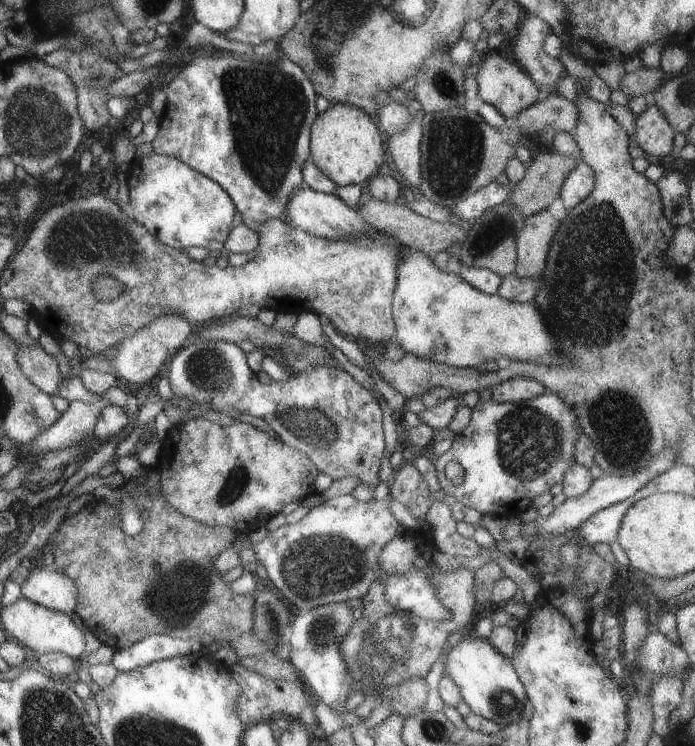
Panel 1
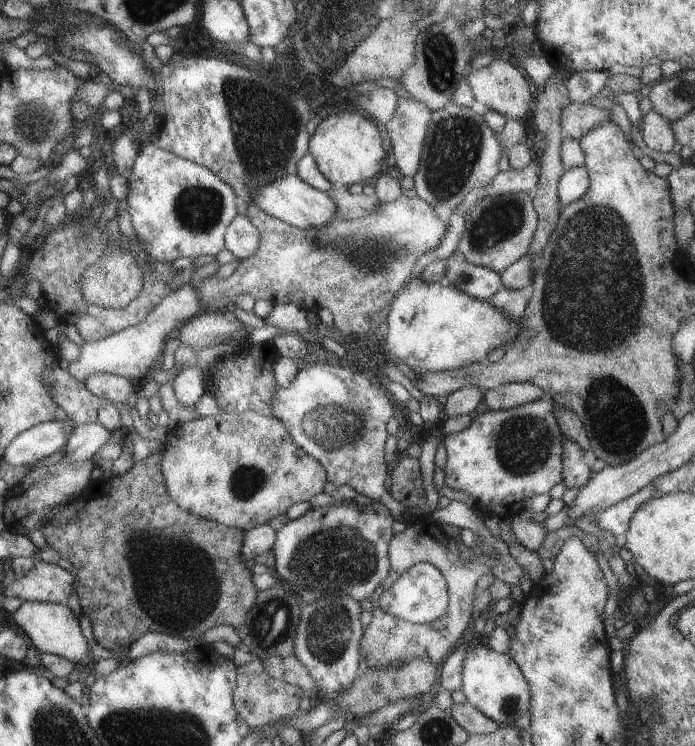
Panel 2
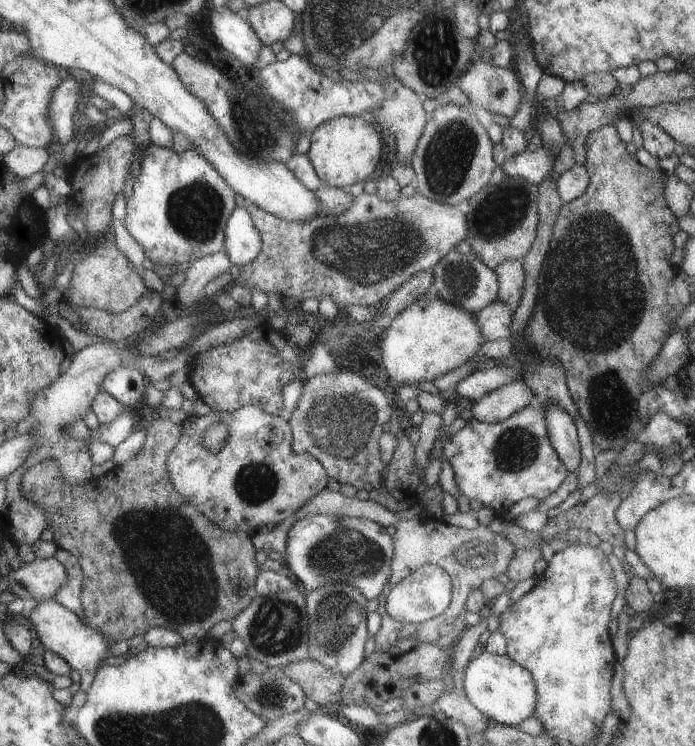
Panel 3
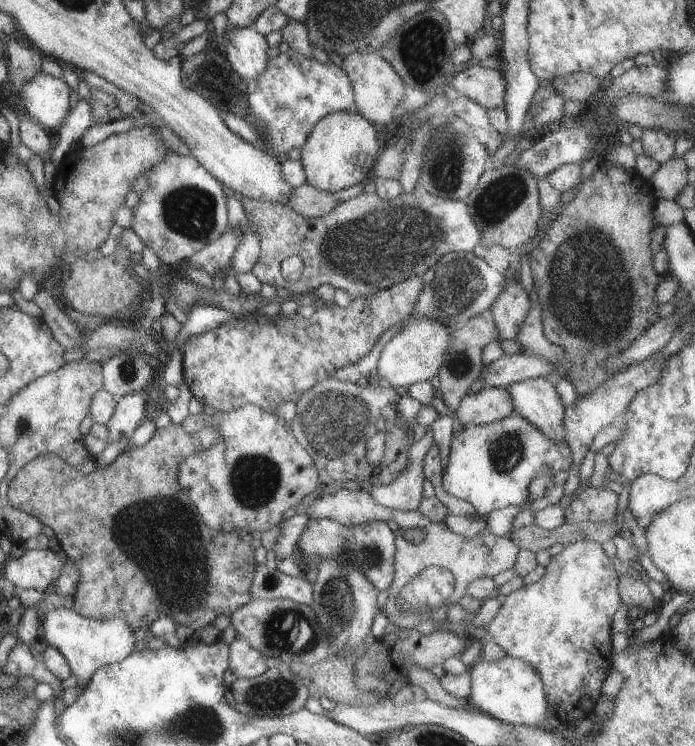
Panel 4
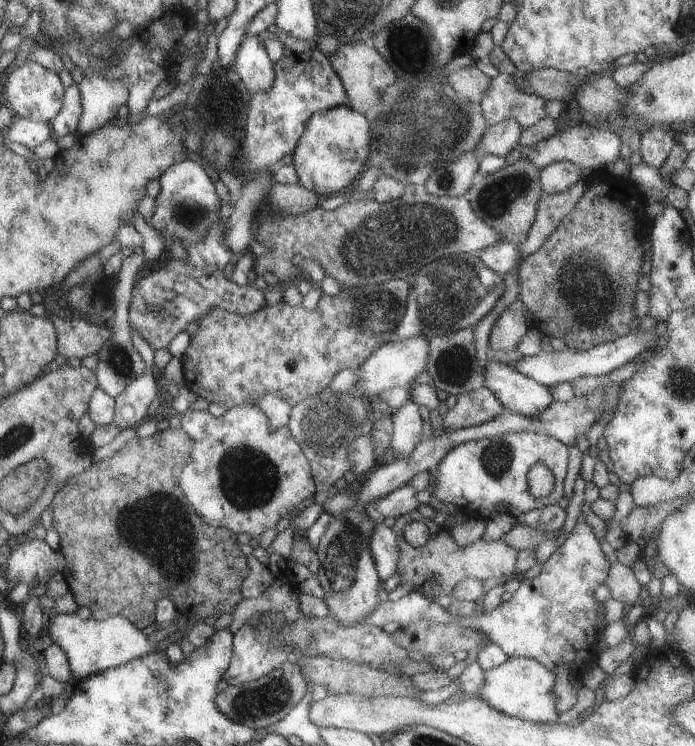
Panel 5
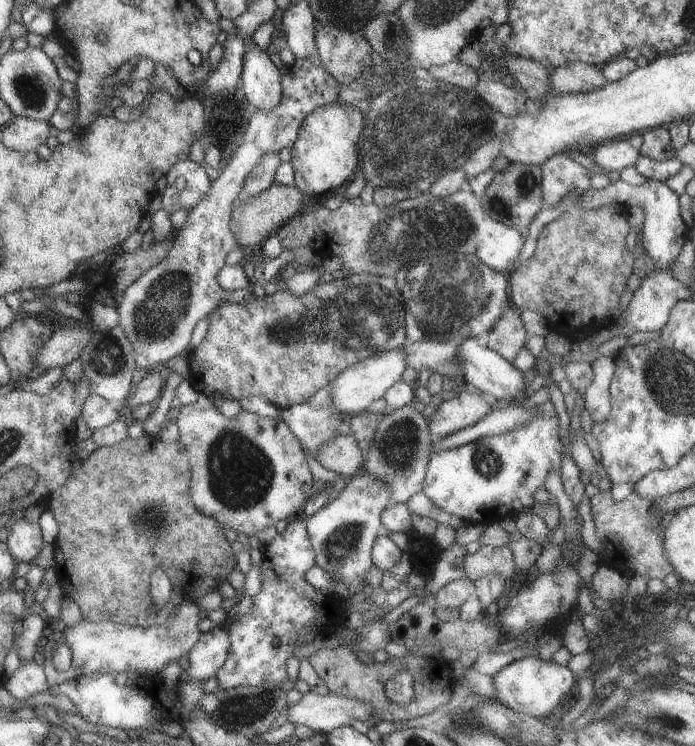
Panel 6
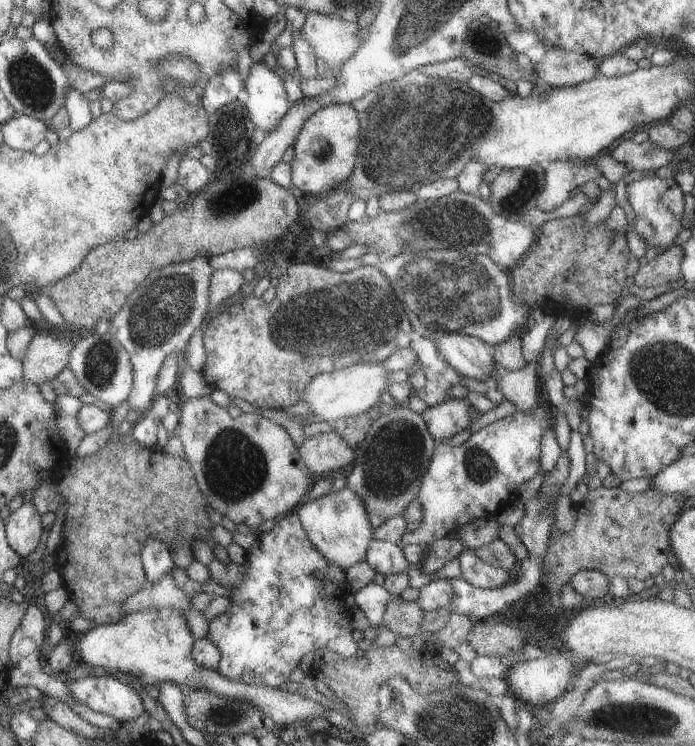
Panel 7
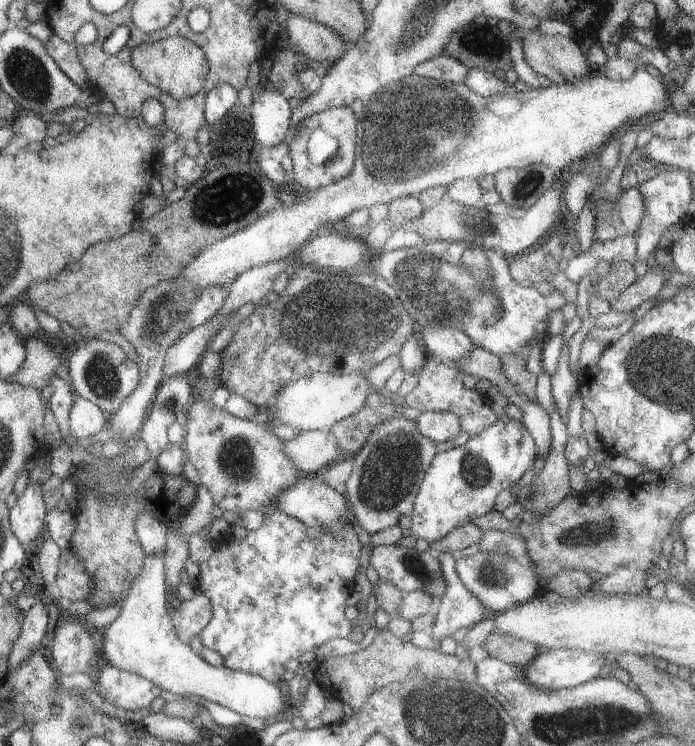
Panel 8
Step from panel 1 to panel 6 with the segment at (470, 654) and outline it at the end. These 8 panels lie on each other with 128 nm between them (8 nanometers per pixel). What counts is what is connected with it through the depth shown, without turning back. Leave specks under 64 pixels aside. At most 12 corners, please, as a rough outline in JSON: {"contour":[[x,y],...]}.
{"contour":[[521,657],[493,674],[493,699],[547,720],[577,678]]}

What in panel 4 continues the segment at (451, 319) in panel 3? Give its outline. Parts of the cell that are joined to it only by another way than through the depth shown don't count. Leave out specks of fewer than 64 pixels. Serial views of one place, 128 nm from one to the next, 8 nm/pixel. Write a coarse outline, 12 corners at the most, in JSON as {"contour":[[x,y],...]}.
{"contour":[[411,320],[385,343],[375,379],[403,392],[447,360],[451,330]]}

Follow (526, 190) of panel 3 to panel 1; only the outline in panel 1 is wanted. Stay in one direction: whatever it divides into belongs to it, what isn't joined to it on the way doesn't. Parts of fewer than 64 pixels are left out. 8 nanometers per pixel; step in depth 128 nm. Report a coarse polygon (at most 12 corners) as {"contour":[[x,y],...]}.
{"contour":[[486,209],[454,249],[464,266],[511,275],[524,217]]}

